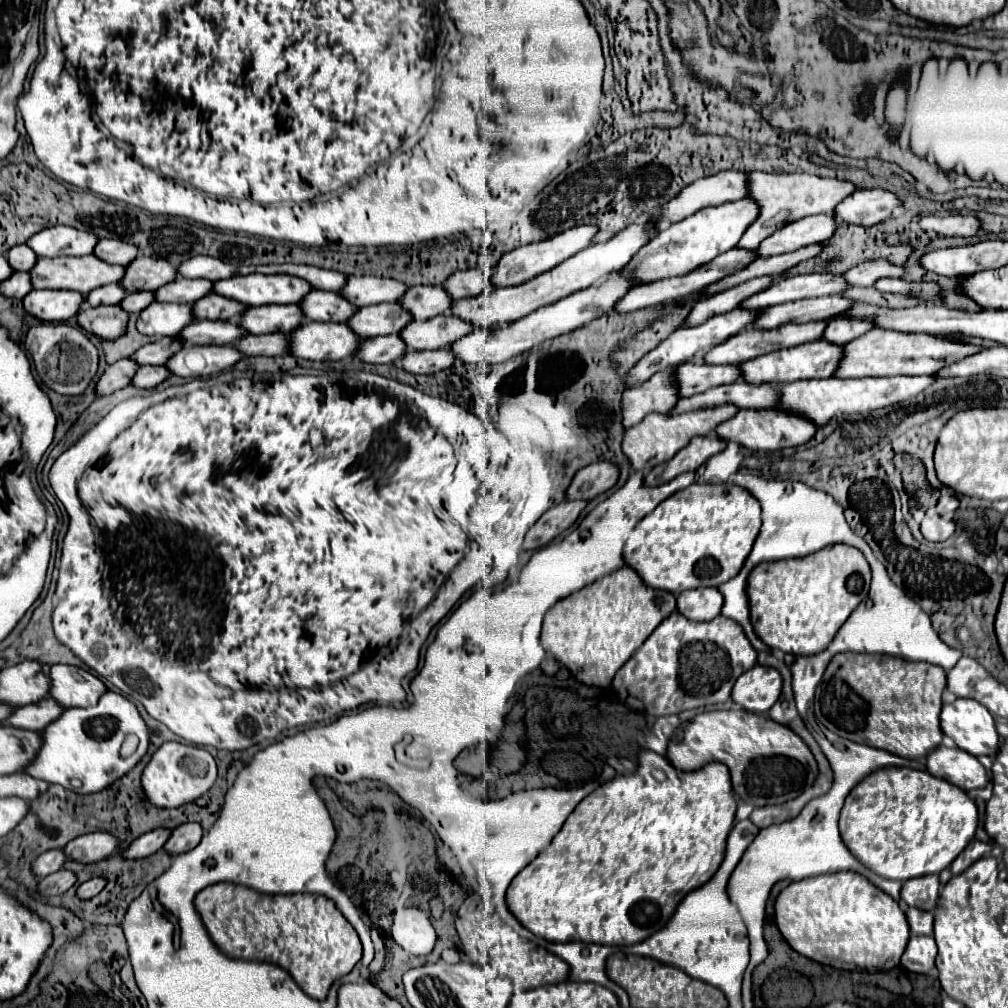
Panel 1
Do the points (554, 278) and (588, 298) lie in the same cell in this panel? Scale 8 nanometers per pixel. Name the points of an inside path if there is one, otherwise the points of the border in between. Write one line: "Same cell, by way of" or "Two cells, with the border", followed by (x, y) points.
Two cells, with the border (545, 305), (550, 305), (550, 302), (558, 301), (571, 293), (576, 293), (578, 290), (589, 288), (589, 285), (593, 285), (593, 283), (606, 277)

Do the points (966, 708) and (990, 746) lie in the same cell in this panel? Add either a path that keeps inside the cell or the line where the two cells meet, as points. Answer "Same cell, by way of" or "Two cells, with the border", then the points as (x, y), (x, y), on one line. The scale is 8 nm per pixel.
Same cell, by way of (976, 736), (990, 741)

